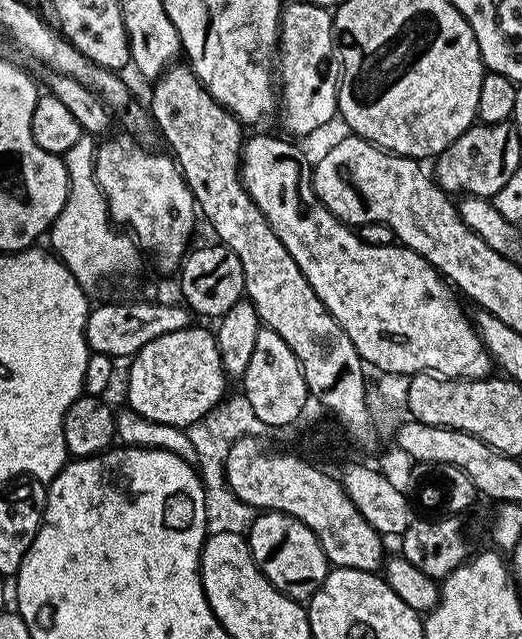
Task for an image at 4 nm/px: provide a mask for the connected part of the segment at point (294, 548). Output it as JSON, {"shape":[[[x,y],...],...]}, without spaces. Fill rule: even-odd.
{"shape":[[[264,512],[259,516],[261,518],[256,518],[252,522],[252,531],[247,531],[246,534],[256,567],[275,584],[278,590],[288,597],[297,600],[311,599],[312,595],[324,585],[330,569],[328,557],[324,555],[324,549],[314,536],[314,532],[310,528],[306,528],[306,524],[302,524],[296,518],[291,518],[289,514],[283,512]]]}

